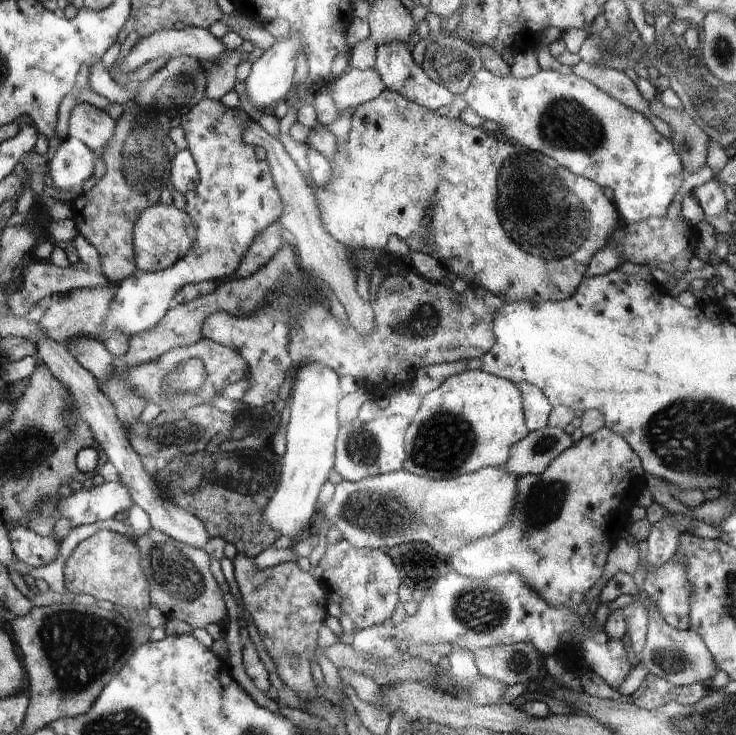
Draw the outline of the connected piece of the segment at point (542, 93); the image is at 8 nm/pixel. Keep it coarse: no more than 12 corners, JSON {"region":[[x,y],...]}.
{"region":[[476,72],[462,95],[504,139],[667,216],[681,159],[588,80]]}

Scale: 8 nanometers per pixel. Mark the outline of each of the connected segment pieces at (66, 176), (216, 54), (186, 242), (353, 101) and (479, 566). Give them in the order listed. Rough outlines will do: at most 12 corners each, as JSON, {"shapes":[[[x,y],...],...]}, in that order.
{"shapes":[[[69,137],[48,160],[53,187],[80,188],[94,174],[96,152]],[[208,29],[152,34],[108,68],[119,82],[146,62],[190,56],[216,60],[228,48]],[[157,203],[134,227],[135,266],[162,271],[192,250],[187,212]],[[348,68],[333,82],[336,110],[364,105],[386,89],[375,69]],[[603,427],[518,478],[511,521],[450,556],[568,609],[645,475]]]}

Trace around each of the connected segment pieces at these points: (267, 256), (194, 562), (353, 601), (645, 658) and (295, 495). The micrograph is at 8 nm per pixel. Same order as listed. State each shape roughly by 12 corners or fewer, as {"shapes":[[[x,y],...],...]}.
{"shapes":[[[280,224],[255,237],[234,276],[259,274],[280,247]],[[136,538],[151,607],[194,629],[228,618],[204,549]],[[326,544],[312,573],[355,628],[390,621],[400,576],[382,549]],[[649,606],[637,654],[675,686],[710,682],[718,667],[703,639]],[[298,367],[264,525],[299,536],[334,465],[338,375]]]}

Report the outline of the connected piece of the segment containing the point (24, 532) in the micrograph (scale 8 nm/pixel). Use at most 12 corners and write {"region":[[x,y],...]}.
{"region":[[8,526],[16,561],[32,568],[53,562],[59,542],[30,528]]}

